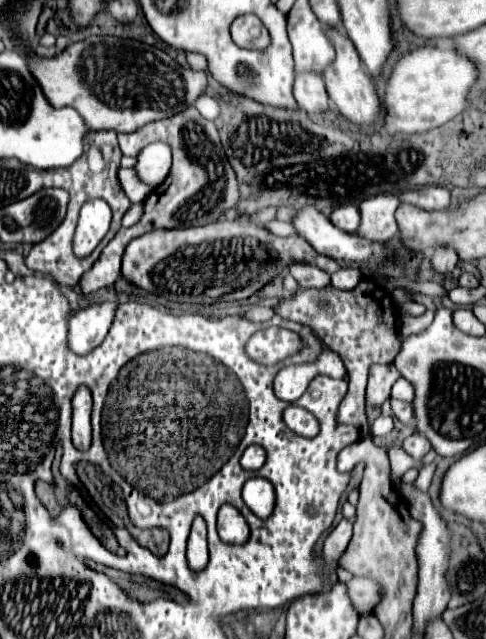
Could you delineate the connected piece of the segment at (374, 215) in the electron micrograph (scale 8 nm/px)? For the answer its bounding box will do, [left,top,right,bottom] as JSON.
[357,194,399,242]

